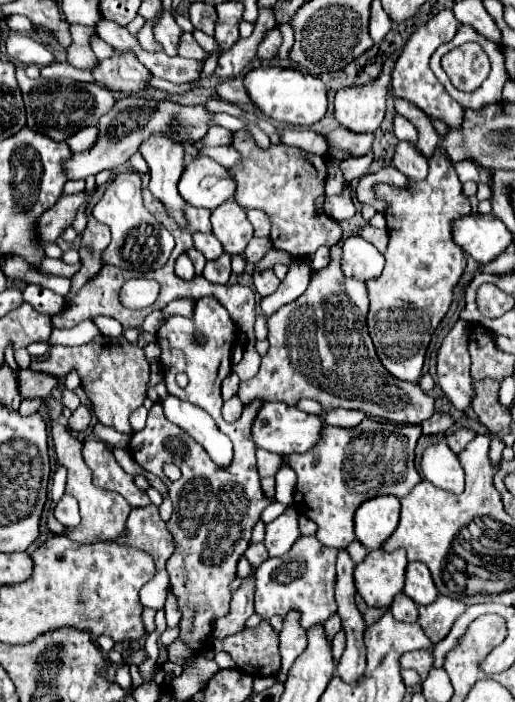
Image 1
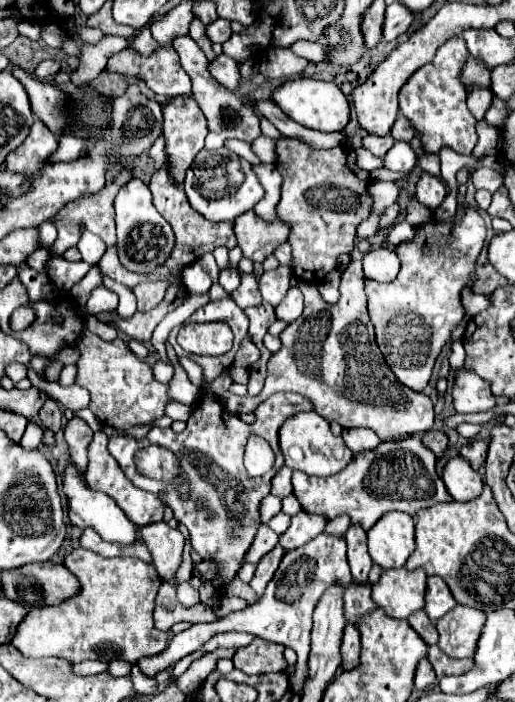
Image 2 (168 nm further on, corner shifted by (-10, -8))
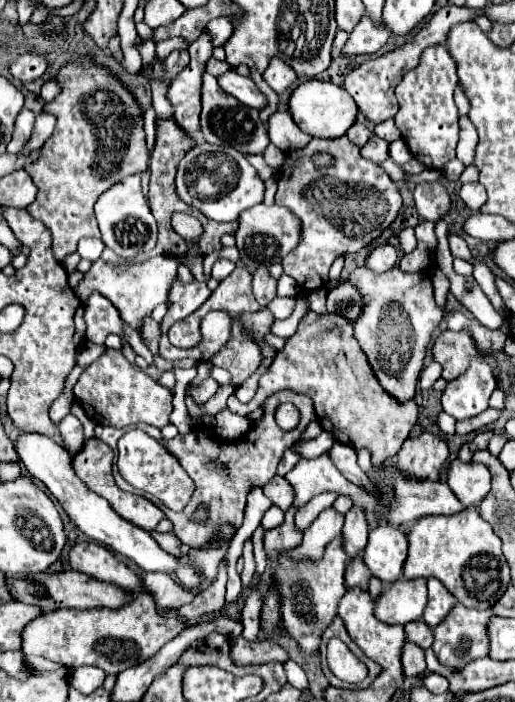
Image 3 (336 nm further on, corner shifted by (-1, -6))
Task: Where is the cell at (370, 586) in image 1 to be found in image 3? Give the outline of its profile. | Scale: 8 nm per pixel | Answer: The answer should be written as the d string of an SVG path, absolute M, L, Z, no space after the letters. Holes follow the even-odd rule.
M400 579L384 589L376 601L376 617L388 625L406 625L424 615L428 603L428 589L424 579Z

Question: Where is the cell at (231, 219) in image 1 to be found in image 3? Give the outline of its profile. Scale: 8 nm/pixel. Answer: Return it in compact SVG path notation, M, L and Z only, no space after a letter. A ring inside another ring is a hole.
M258 205L250 207L250 211L242 211L238 217L238 231L236 231L236 247L240 251L242 265L254 273L258 267L270 267L280 263L290 251L294 251L300 243L302 223L300 219L286 207L280 205Z

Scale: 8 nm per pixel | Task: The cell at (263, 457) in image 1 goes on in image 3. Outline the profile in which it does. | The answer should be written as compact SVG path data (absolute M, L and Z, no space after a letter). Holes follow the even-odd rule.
M274 475L274 477L264 485L264 493L266 493L266 497L268 497L274 505L278 505L282 511L286 511L286 509L292 505L292 501L294 501L294 489L292 489L290 483L288 483L284 477L280 477L280 475Z

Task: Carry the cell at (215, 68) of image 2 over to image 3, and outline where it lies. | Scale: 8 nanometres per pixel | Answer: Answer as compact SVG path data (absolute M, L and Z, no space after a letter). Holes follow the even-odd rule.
M230 69L228 73L218 77L218 83L228 95L236 97L244 105L254 107L254 109L266 107L266 97L262 95L262 91L256 87L256 83L250 77L242 77L234 69Z

